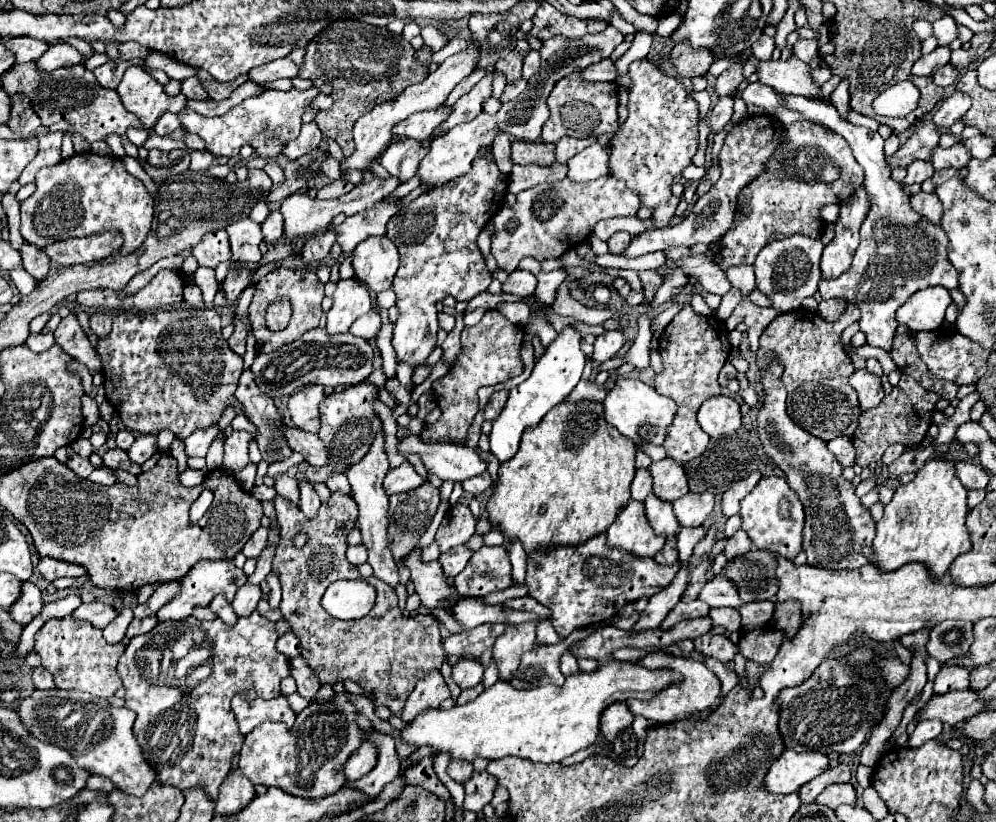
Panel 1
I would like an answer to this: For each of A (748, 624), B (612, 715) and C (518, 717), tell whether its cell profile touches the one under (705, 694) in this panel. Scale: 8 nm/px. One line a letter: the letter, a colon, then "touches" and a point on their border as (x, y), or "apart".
A: apart
B: touches (629, 709)
C: touches (664, 688)

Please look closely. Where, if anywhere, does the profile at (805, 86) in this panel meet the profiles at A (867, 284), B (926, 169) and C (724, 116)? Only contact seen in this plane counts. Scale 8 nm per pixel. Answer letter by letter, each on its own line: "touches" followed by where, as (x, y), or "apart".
A: touches (802, 96)
B: apart
C: apart

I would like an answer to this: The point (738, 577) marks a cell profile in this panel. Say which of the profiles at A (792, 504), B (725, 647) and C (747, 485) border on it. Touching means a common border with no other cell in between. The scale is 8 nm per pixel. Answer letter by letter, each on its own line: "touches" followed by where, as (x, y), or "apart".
A: touches (765, 550)
B: apart
C: apart

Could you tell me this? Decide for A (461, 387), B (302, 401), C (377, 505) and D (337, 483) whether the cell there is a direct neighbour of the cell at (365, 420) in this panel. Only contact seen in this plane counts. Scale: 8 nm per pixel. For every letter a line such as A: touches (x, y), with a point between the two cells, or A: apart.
A: apart
B: touches (319, 415)
C: touches (365, 453)
D: touches (334, 473)

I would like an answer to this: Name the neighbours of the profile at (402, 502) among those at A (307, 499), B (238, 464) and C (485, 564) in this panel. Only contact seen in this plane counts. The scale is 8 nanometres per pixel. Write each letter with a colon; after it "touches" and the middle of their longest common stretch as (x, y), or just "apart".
A: apart
B: apart
C: apart

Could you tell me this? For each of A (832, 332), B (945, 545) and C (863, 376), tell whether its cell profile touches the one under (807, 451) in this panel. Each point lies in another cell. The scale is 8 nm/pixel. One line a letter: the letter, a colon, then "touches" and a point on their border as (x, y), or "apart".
A: touches (786, 401)
B: touches (874, 535)
C: apart

